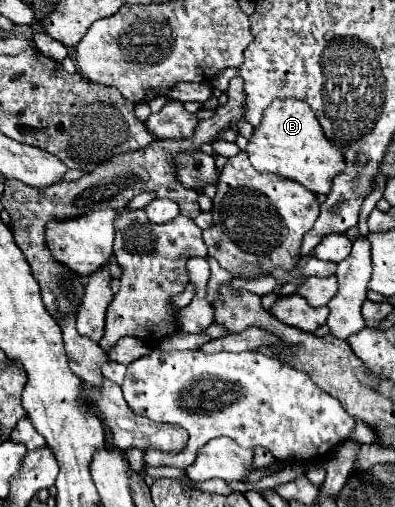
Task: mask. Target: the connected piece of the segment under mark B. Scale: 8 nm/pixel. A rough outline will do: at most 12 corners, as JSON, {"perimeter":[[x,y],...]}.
{"perimeter":[[273,101],[247,145],[257,171],[331,191],[343,157],[311,107]]}

